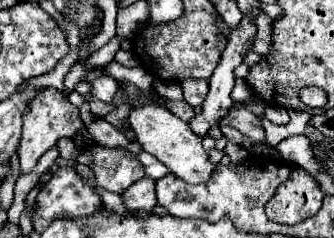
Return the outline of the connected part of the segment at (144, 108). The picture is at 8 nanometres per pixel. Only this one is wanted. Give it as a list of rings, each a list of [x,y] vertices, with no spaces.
[[[154,104],[136,106],[134,110],[130,110],[128,120],[130,120],[132,130],[136,132],[136,140],[142,146],[142,150],[156,156],[180,180],[190,182],[190,184],[198,184],[198,182],[208,180],[212,176],[214,164],[210,164],[208,154],[202,148],[200,136],[194,136],[188,122],[180,120],[178,116],[168,112],[164,106],[154,106]]]

